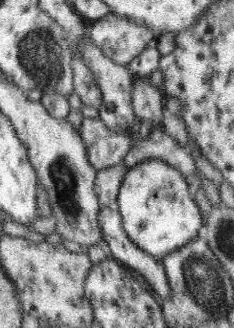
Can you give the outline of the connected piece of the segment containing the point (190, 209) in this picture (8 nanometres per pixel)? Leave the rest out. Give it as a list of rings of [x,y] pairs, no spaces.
[[[146,159],[136,166],[130,167],[125,174],[118,193],[116,210],[120,213],[126,234],[138,246],[138,249],[156,257],[158,261],[163,261],[168,254],[197,238],[198,230],[202,228],[204,220],[200,208],[196,204],[197,202],[193,198],[193,190],[186,183],[184,175],[179,170],[162,160]]]

